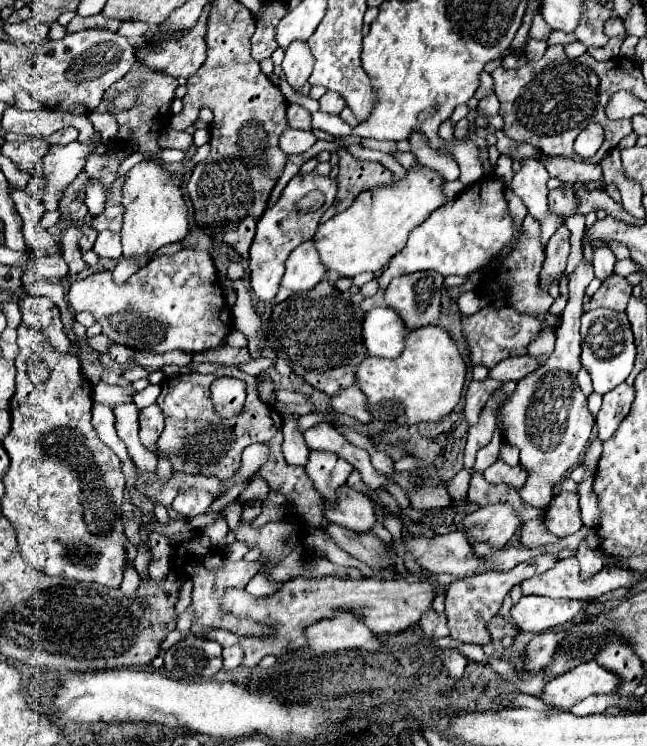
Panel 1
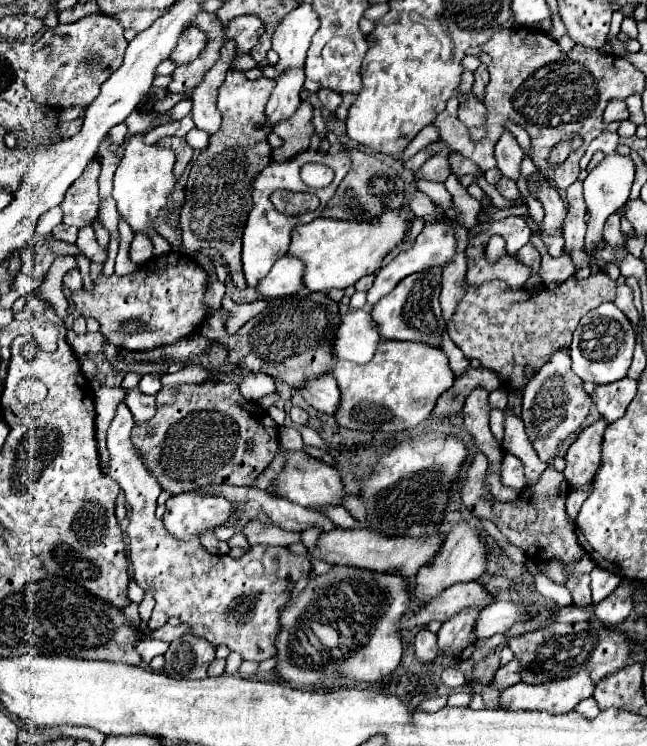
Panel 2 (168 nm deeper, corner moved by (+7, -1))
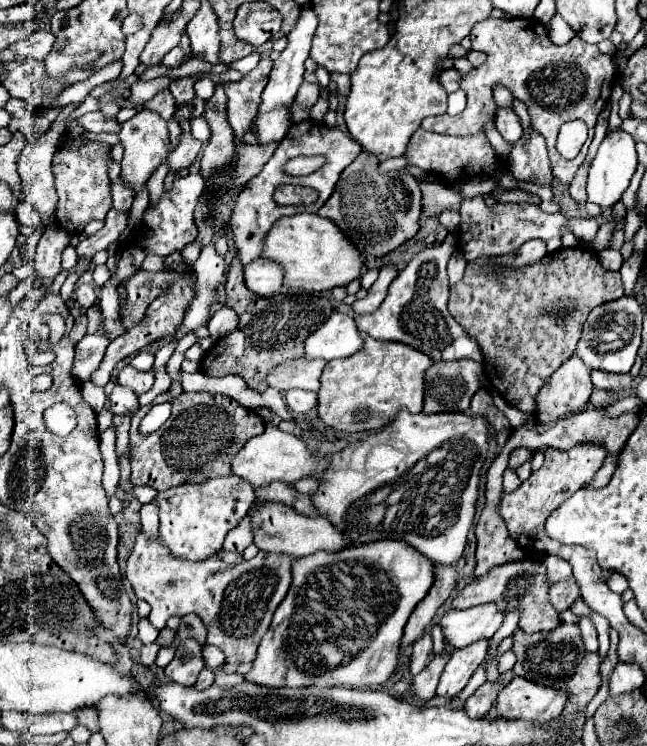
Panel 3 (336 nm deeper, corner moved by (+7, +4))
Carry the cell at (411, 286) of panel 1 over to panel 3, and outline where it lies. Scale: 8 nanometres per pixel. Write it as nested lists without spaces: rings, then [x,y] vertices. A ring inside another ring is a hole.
[[[452,233],[438,245],[424,247],[420,253],[412,257],[412,261],[398,273],[398,277],[388,287],[388,295],[382,301],[380,309],[370,315],[358,315],[356,325],[360,331],[368,333],[374,339],[382,341],[398,341],[418,349],[432,357],[432,361],[450,361],[450,359],[472,359],[482,363],[482,353],[476,341],[460,329],[460,325],[452,319],[446,309],[448,303],[448,275],[446,263],[456,249],[456,239]]]

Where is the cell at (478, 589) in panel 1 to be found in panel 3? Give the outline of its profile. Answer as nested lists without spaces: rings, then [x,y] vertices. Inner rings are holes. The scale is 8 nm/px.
[[[446,645],[444,655],[434,657],[432,663],[430,663],[422,673],[418,673],[418,675],[414,677],[412,687],[410,687],[410,693],[412,693],[414,697],[418,697],[418,699],[422,699],[422,701],[428,701],[428,699],[434,697],[436,685],[438,685],[438,681],[440,681],[440,673],[444,671],[444,665],[446,665],[446,661],[448,661],[448,657],[450,657],[452,651],[454,651],[454,649]]]

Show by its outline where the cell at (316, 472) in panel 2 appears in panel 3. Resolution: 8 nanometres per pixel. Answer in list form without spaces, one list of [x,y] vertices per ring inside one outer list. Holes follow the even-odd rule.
[[[266,423],[266,431],[262,435],[252,437],[232,459],[232,473],[250,481],[252,485],[266,485],[270,481],[284,481],[292,485],[294,481],[312,475],[314,469],[316,459],[306,449],[304,441],[290,433],[282,433],[278,427],[272,427],[270,423]]]

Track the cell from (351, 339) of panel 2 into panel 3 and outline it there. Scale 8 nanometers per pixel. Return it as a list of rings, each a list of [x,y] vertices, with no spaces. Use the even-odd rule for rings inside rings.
[[[332,313],[312,337],[308,337],[304,345],[304,357],[308,359],[342,359],[350,357],[362,347],[362,339],[358,335],[356,323],[346,313]]]

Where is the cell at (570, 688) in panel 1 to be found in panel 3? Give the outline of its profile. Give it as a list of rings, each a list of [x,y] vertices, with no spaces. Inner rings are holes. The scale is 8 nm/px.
[[[514,677],[500,695],[496,711],[500,717],[536,721],[538,725],[558,719],[566,703],[566,693],[552,687],[542,687],[538,683],[526,681],[524,677]]]

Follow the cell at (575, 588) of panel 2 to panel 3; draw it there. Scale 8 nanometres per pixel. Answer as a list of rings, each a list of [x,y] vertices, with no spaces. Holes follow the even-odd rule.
[[[580,617],[580,629],[582,629],[582,639],[584,639],[584,647],[590,651],[590,653],[596,653],[598,651],[598,633],[592,625],[592,621],[588,617]]]

